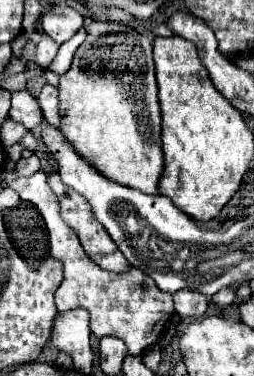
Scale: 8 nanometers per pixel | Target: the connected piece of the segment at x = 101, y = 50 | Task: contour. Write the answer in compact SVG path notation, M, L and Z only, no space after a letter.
M86 19L84 27L88 37L76 49L70 69L60 75L60 133L66 135L66 141L70 141L70 145L74 145L78 153L98 169L98 173L110 177L110 181L118 181L118 185L126 185L142 193L160 195L158 183L164 171L164 153L162 117L152 61L152 35L112 21L102 23Z

